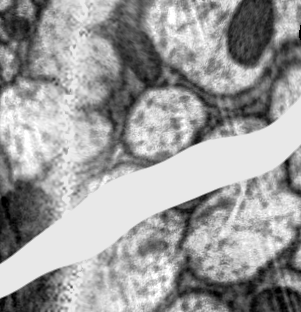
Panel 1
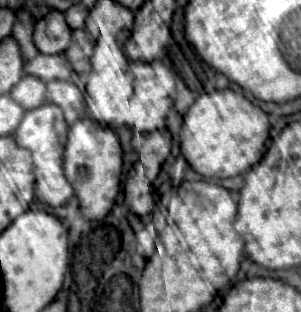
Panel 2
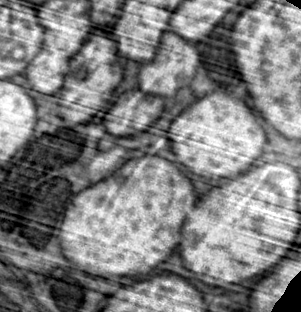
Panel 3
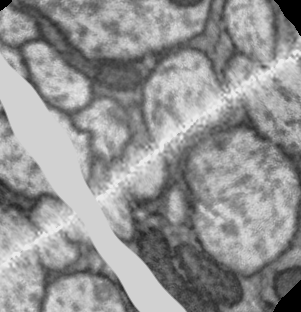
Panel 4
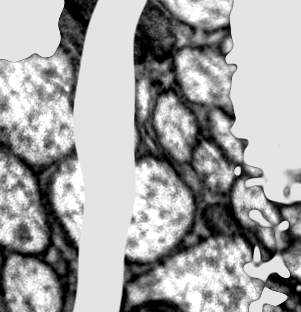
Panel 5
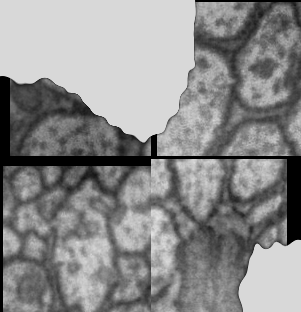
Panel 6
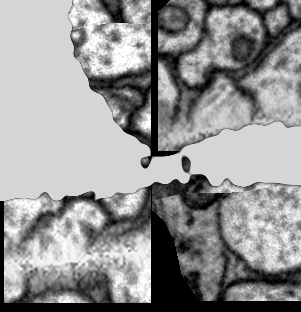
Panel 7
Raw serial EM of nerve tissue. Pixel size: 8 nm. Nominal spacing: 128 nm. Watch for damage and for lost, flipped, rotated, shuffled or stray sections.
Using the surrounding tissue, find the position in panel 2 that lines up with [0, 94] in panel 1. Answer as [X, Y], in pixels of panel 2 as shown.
[66, 131]

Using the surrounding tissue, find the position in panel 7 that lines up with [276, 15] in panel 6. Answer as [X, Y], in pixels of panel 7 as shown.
[129, 91]

